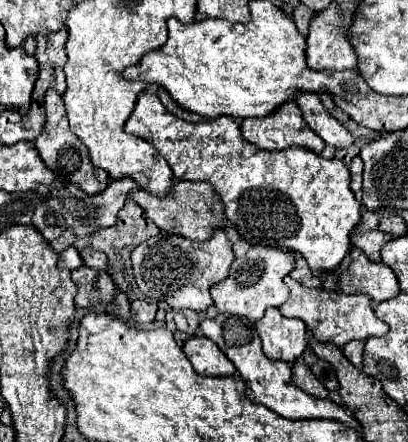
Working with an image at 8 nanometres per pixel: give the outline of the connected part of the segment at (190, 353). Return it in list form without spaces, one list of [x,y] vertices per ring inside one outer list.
[[[192,337],[184,343],[184,353],[200,375],[234,375],[234,363],[206,337]]]

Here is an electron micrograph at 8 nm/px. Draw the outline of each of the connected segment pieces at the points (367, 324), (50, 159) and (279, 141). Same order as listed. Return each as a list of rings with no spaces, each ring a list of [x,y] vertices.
[[[284,277],[284,283],[290,289],[288,301],[280,307],[280,313],[284,317],[298,317],[302,319],[310,333],[320,341],[336,343],[338,347],[344,347],[346,343],[358,339],[366,341],[372,335],[386,335],[388,325],[380,321],[374,313],[372,299],[368,295],[346,295],[340,291],[324,291],[324,289],[308,289],[302,283],[294,281],[292,277]]]
[[[48,89],[48,91],[46,91],[46,95],[44,95],[44,109],[46,109],[46,125],[44,125],[42,133],[38,135],[38,139],[34,141],[34,145],[36,145],[36,149],[38,149],[38,155],[40,155],[42,161],[46,163],[46,167],[52,169],[62,181],[76,183],[82,191],[86,191],[86,193],[90,193],[90,195],[102,193],[102,191],[108,187],[108,173],[102,171],[102,169],[92,167],[92,163],[90,163],[90,159],[88,159],[88,149],[86,149],[86,145],[70,131],[68,115],[66,115],[62,97],[60,97],[54,89]]]
[[[284,103],[280,111],[264,119],[244,119],[242,135],[250,143],[268,151],[282,151],[288,147],[304,147],[312,153],[320,153],[326,143],[306,125],[300,107],[292,103]]]

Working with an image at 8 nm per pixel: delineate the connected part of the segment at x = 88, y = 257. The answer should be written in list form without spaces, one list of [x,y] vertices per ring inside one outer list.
[[[86,247],[86,249],[80,251],[80,257],[82,257],[82,261],[84,261],[86,267],[106,271],[106,261],[108,261],[108,259],[106,259],[104,253],[98,253],[98,251],[94,251],[92,247]]]

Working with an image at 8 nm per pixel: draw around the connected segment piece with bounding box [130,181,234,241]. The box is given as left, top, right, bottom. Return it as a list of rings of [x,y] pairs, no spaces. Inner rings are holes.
[[[176,181],[176,195],[172,195],[172,199],[156,199],[154,195],[144,195],[144,191],[132,191],[130,197],[144,209],[146,217],[152,219],[162,231],[186,237],[190,241],[206,241],[214,235],[216,229],[234,227],[226,219],[224,205],[210,183]]]

